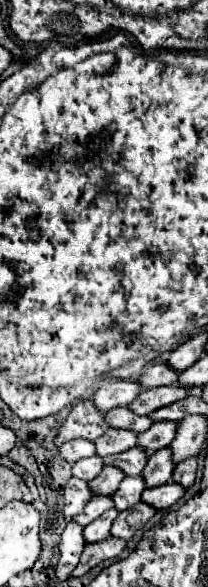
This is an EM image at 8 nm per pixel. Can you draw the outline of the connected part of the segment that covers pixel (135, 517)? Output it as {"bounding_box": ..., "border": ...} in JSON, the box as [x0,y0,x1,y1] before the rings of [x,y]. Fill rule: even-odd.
{"bounding_box":[111,502,157,540],"border":[[[139,502],[137,506],[123,510],[117,516],[117,520],[113,522],[111,534],[117,538],[123,538],[123,540],[131,540],[135,536],[135,532],[141,530],[155,516],[155,512],[157,510],[153,506],[149,506],[147,502]]]}

